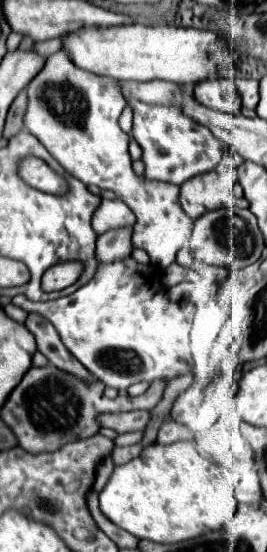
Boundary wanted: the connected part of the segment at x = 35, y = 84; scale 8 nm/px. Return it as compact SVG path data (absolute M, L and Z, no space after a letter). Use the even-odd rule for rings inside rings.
M58 51L48 57L44 69L28 83L26 93L28 93L28 107L24 113L24 127L32 135L36 135L36 139L40 139L40 143L52 153L52 157L62 167L66 167L68 173L80 179L84 185L98 185L100 189L116 191L120 199L136 215L136 231L132 235L132 245L138 249L144 249L150 255L152 265L160 269L166 269L168 265L172 265L176 259L176 253L182 249L184 241L190 237L194 221L178 205L178 191L180 191L178 185L146 183L134 173L130 153L128 153L130 137L118 125L118 117L126 107L126 99L120 95L120 83L108 77L92 75L90 71L76 67L68 59L66 51Z

